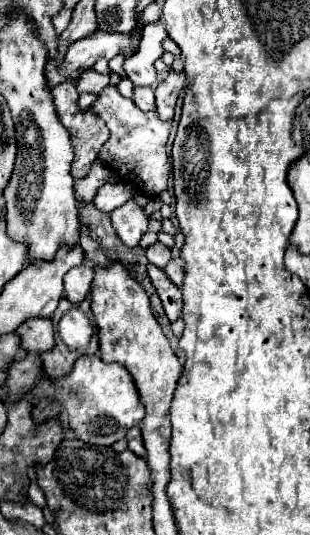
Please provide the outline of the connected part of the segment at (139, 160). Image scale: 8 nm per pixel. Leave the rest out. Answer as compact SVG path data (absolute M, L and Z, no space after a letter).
M100 92L100 98L92 108L110 128L110 138L100 150L100 160L108 164L108 168L112 168L120 182L136 186L150 198L162 194L168 188L170 178L170 158L166 152L166 142L172 122L160 120L156 110L142 112L130 98L124 98L120 92Z

